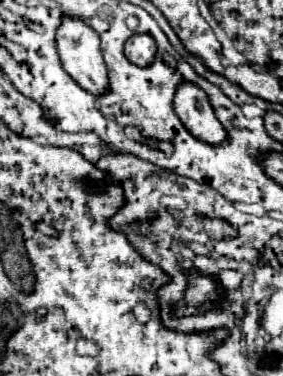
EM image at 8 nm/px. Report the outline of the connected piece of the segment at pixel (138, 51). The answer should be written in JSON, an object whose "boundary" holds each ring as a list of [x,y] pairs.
{"boundary":[[[135,34],[125,42],[125,56],[137,66],[149,66],[155,58],[155,42],[149,34]]]}

